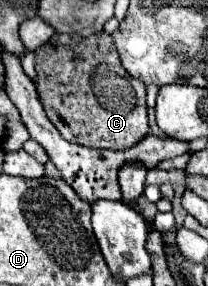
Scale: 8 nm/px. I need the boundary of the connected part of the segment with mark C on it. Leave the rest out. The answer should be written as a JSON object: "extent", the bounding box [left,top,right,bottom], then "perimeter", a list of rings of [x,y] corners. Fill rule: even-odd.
{"extent":[35,31,149,151],"perimeter":[[[107,31],[89,37],[81,37],[77,33],[53,35],[45,45],[35,49],[35,71],[37,71],[37,91],[45,107],[45,113],[69,143],[77,143],[91,149],[123,151],[139,143],[149,133],[145,85],[123,69],[113,37]]]}

